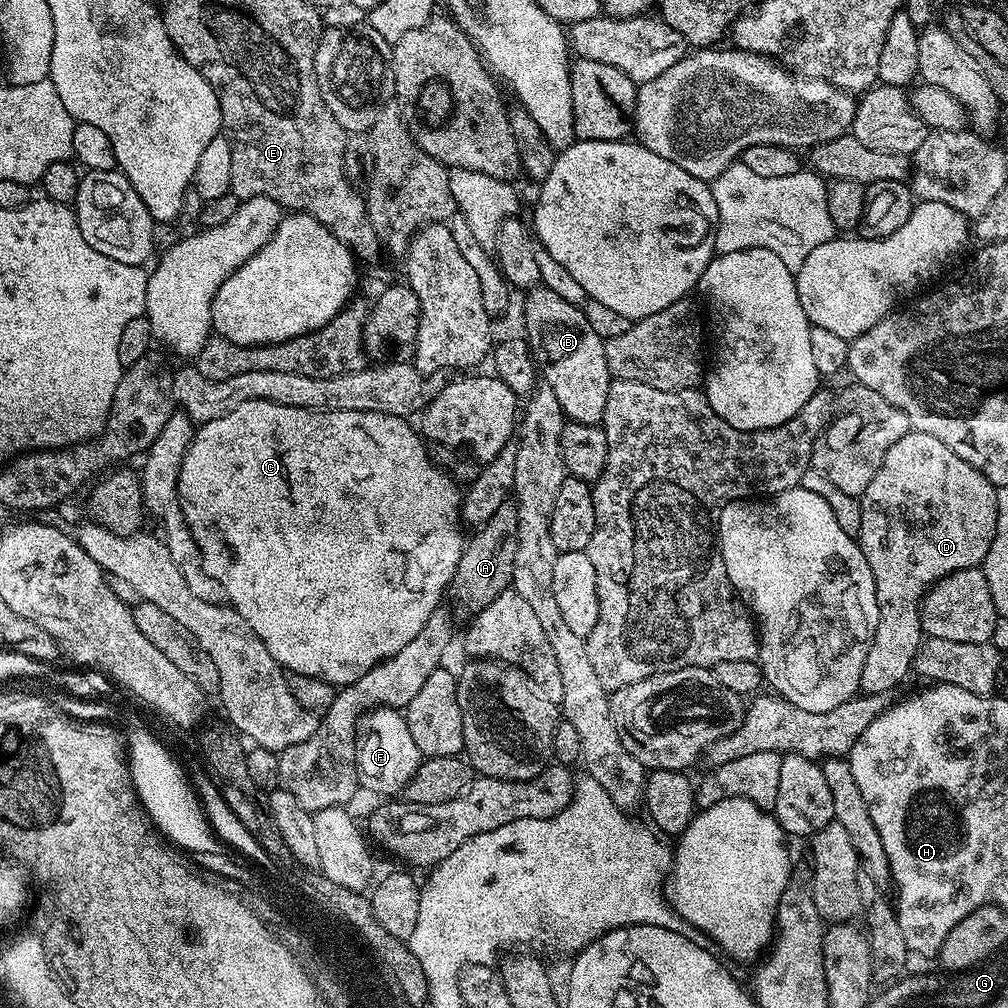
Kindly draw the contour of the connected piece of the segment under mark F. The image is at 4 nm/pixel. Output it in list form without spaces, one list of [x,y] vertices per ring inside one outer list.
[[[373,708],[360,717],[356,730],[356,775],[361,789],[396,794],[408,785],[418,770],[422,757],[404,721],[403,711],[395,708]]]

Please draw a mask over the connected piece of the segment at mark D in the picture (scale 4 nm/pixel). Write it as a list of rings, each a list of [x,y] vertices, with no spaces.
[[[913,430],[886,450],[878,474],[874,474],[870,486],[866,486],[864,495],[859,497],[862,530],[858,543],[874,574],[876,597],[880,603],[878,626],[868,644],[866,660],[862,662],[858,688],[863,695],[883,696],[913,671],[916,651],[922,643],[920,618],[924,593],[949,572],[983,565],[998,526],[997,491],[997,485],[974,470],[966,458],[958,458],[946,442],[938,442],[934,434]]]

